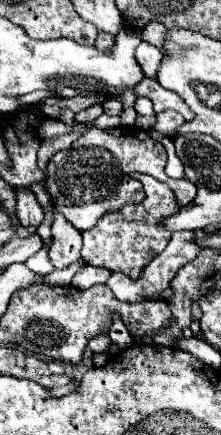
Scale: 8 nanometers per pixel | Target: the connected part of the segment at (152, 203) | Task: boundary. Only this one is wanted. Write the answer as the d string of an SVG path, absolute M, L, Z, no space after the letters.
M137 173L135 177L143 184L145 199L139 205L125 205L117 213L107 213L97 221L95 227L81 233L81 257L89 265L125 273L131 279L139 279L145 265L149 265L149 261L167 247L171 233L161 227L161 221L179 213L179 205L173 197L173 191L163 181L157 181L155 177L141 173Z

